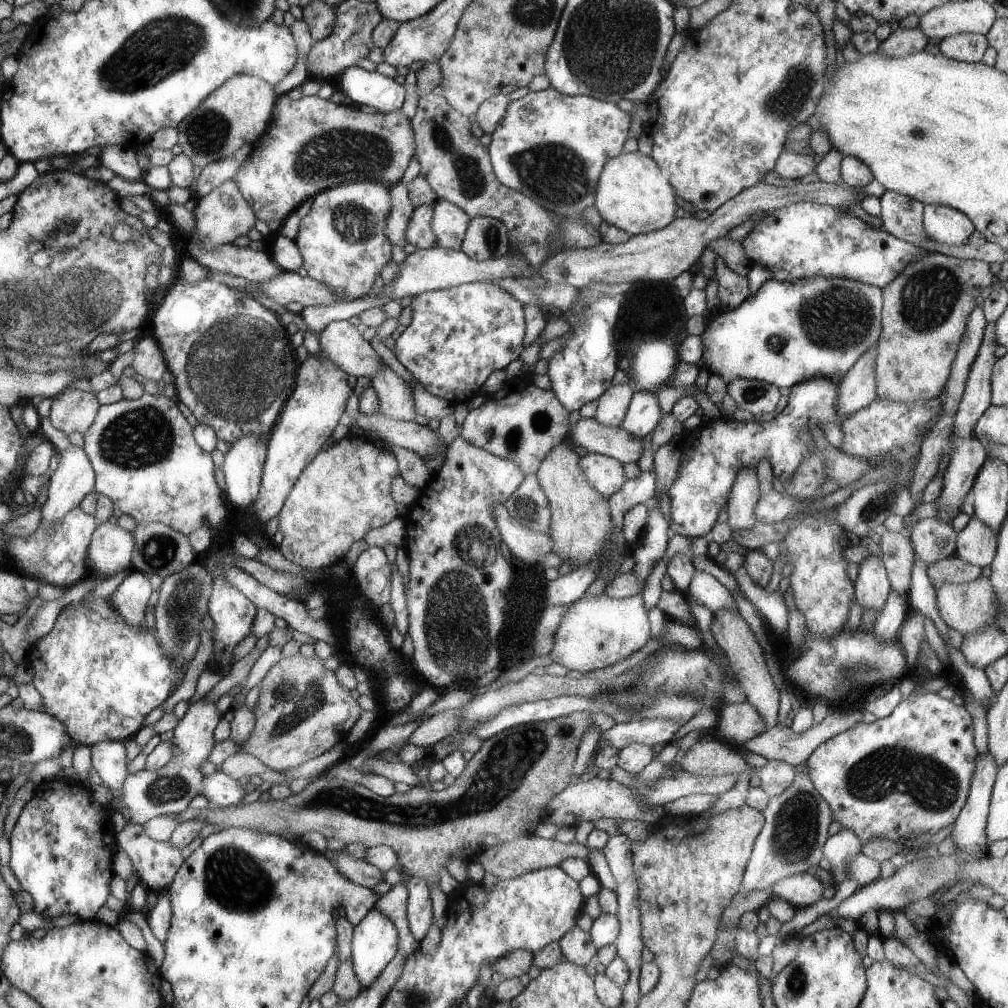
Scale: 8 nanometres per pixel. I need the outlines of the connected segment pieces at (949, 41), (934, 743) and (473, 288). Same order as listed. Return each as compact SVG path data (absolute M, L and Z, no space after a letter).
M960 33L944 38L938 48L946 58L963 63L980 63L988 46L986 35Z
M918 691L917 693L912 693L909 697L903 697L900 704L895 706L887 717L876 719L870 724L863 721L856 723L852 728L829 738L826 742L820 743L806 759L808 765L806 772L820 796L830 806L834 820L840 822L845 829L853 830L862 843L872 839L900 841L906 837L910 838L916 835L931 835L952 824L966 802L972 773L975 769L975 760L979 753L974 742L974 735L972 717L963 706L956 705L953 700L944 698L937 692Z
M476 281L449 289L426 291L411 302L413 320L395 341L396 358L424 386L426 392L457 405L470 402L494 370L505 370L512 360L520 359L524 340L524 306L512 294L492 282Z

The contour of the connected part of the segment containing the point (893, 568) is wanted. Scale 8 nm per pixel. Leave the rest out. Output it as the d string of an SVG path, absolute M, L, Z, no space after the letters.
M884 529L879 544L882 560L892 587L909 594L910 575L916 556L908 536Z

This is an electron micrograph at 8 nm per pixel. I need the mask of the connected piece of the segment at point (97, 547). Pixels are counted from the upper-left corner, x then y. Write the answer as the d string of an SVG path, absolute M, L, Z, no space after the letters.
M109 519L99 523L88 554L93 565L93 574L104 579L120 571L130 571L134 545L131 532Z

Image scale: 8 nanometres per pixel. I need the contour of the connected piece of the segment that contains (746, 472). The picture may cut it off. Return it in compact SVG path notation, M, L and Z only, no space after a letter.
M755 468L740 469L727 502L728 524L732 533L750 530L757 523L755 510L760 494Z

